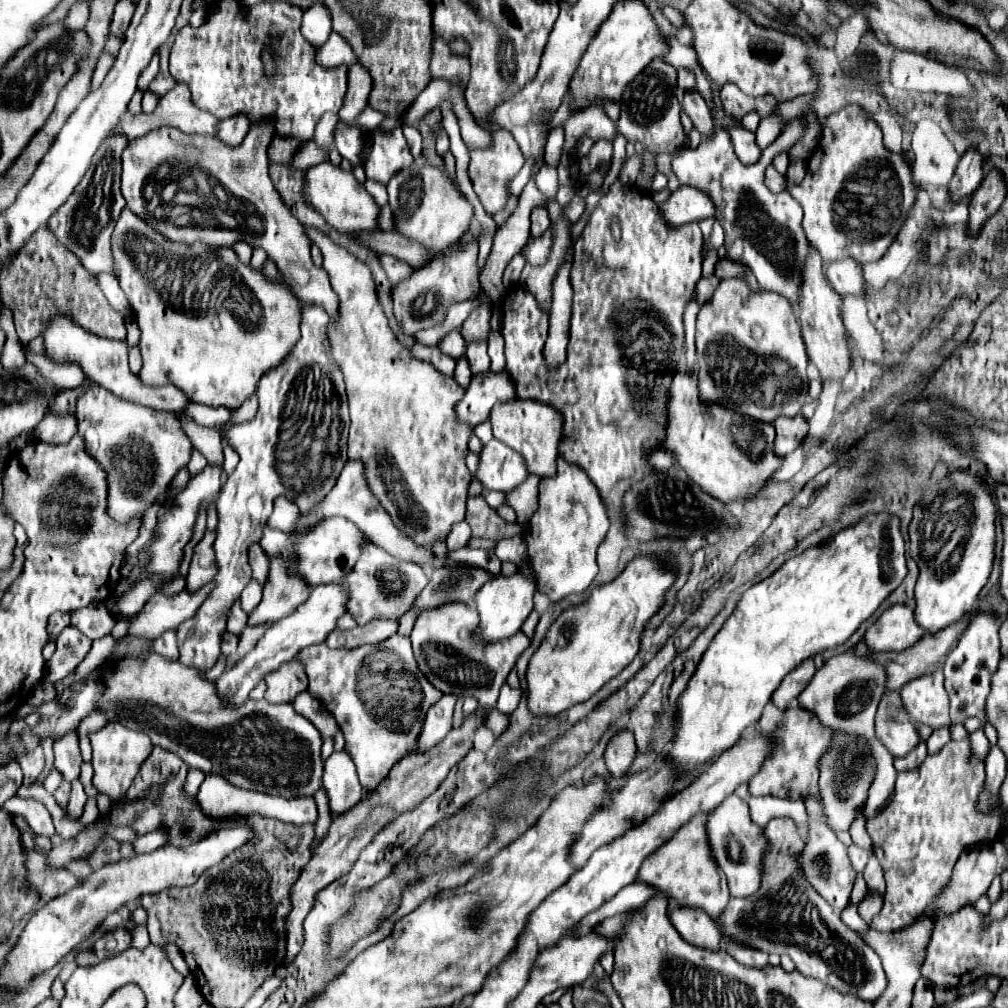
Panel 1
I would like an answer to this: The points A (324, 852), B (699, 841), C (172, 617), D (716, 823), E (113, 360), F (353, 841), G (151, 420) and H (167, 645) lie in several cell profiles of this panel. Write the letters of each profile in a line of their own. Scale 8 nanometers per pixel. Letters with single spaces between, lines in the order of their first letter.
A F
B
C
D
E
G
H

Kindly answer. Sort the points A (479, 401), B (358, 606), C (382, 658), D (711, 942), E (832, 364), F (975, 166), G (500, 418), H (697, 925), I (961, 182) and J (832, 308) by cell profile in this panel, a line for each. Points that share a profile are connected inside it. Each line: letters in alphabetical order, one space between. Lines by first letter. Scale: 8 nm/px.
A
B
C
D H
E J
F I
G

